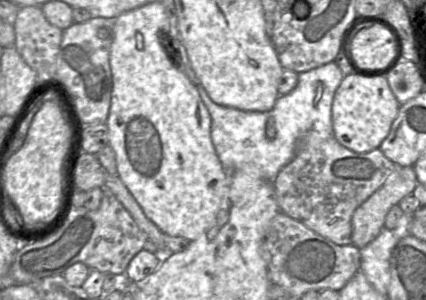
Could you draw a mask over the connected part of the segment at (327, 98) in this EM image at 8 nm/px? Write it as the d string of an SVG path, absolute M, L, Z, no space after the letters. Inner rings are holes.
M334 61L299 73L297 86L290 93L280 95L274 107L267 112L243 111L218 105L211 100L202 84L191 82L211 116L211 140L222 166L228 171L242 170L248 174L262 174L273 183L280 170L295 157L297 140L301 135L307 131L333 134L332 102L342 79L343 73Z

